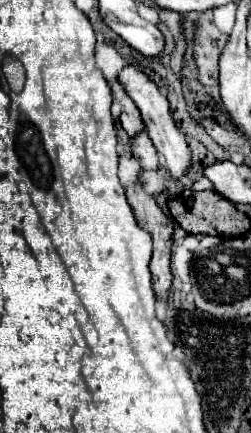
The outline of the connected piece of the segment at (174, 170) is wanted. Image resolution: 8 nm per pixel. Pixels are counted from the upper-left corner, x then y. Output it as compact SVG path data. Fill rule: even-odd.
M127 64L127 66L119 72L117 80L125 86L127 96L129 96L129 98L135 102L135 106L139 108L139 112L141 112L141 116L143 116L143 120L145 120L145 126L147 126L147 134L149 134L149 138L153 140L157 152L163 156L165 168L169 170L171 178L179 182L179 180L189 172L189 166L191 166L191 148L189 148L189 144L187 144L187 140L185 140L185 134L179 130L179 126L177 126L175 120L173 120L173 114L171 114L171 110L169 110L169 100L159 92L159 88L155 86L155 82L153 82L151 78L147 78L147 74L141 72L137 66Z

